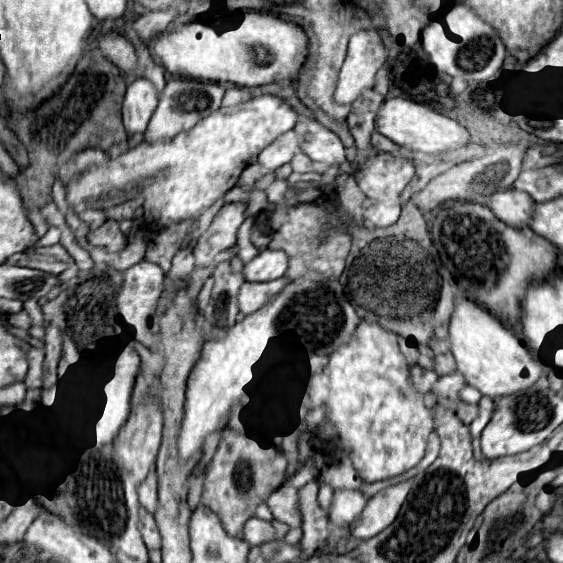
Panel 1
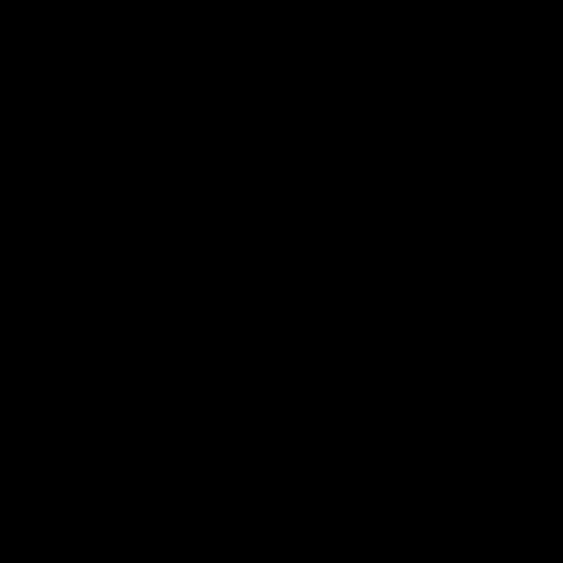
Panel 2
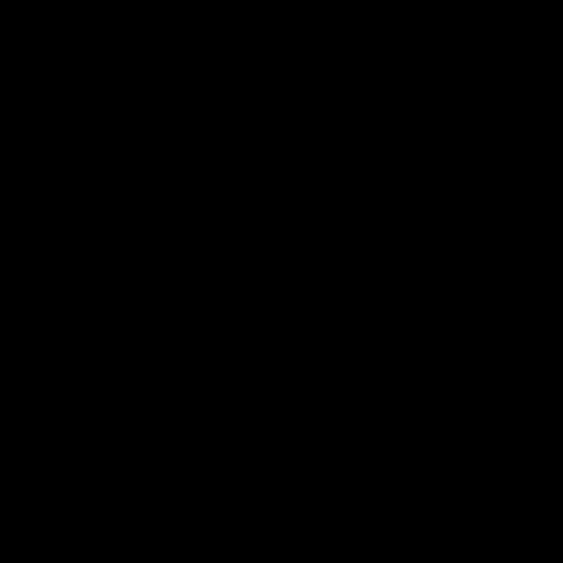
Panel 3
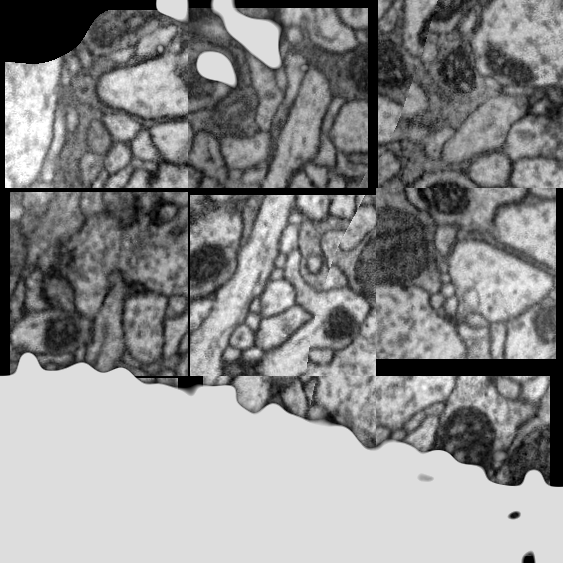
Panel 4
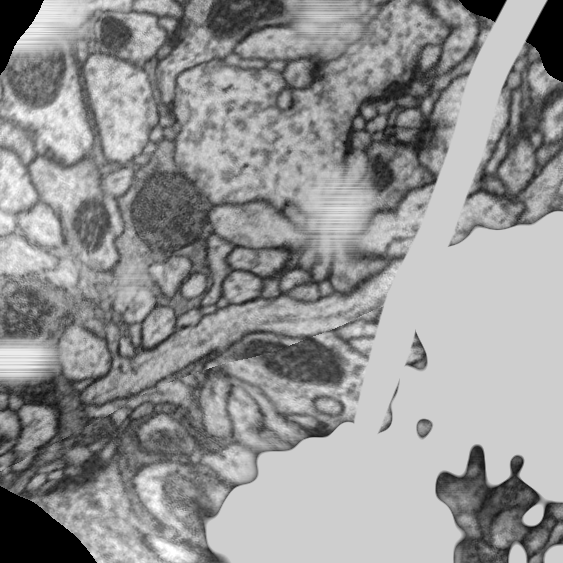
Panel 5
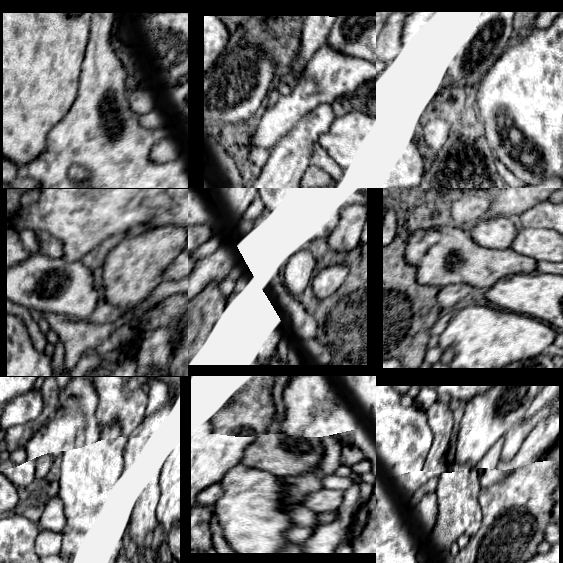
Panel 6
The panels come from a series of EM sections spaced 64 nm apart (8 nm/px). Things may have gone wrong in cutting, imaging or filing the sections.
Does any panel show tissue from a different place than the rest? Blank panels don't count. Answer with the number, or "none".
none

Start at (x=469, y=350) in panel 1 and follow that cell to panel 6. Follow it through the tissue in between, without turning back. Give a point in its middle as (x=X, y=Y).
(x=499, y=339)

